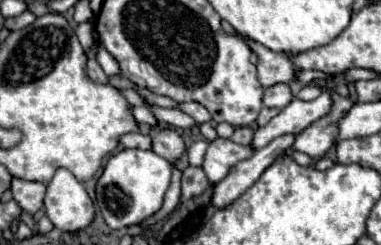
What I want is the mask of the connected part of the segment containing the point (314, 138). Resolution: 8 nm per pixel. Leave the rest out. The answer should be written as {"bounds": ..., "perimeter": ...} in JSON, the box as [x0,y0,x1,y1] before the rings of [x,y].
{"bounds":[292,88,352,160],"perimeter":[[[332,88],[332,98],[334,98],[332,112],[326,114],[324,118],[320,118],[320,120],[316,120],[314,124],[310,124],[304,132],[300,132],[296,136],[296,142],[292,146],[296,152],[304,152],[310,158],[318,160],[336,142],[336,122],[348,108],[352,108],[352,100],[350,98],[340,98],[334,92],[334,88]]]}

